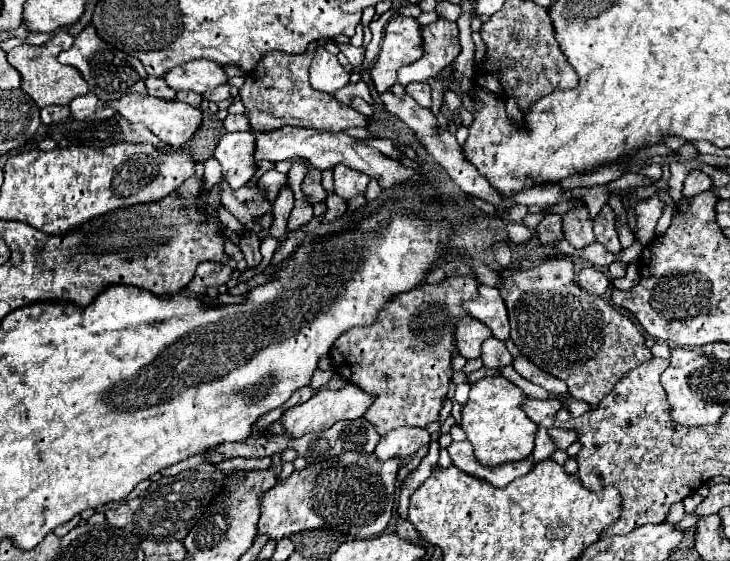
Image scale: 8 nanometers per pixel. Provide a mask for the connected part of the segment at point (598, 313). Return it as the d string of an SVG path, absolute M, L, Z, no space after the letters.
M568 258L546 260L532 270L500 270L502 284L498 286L510 318L510 338L518 346L520 354L534 362L544 372L566 382L572 398L582 400L590 406L598 406L600 400L610 394L614 384L630 370L648 362L652 352L646 348L646 338L634 326L634 322L622 316L612 304L596 298L574 282L574 264Z

